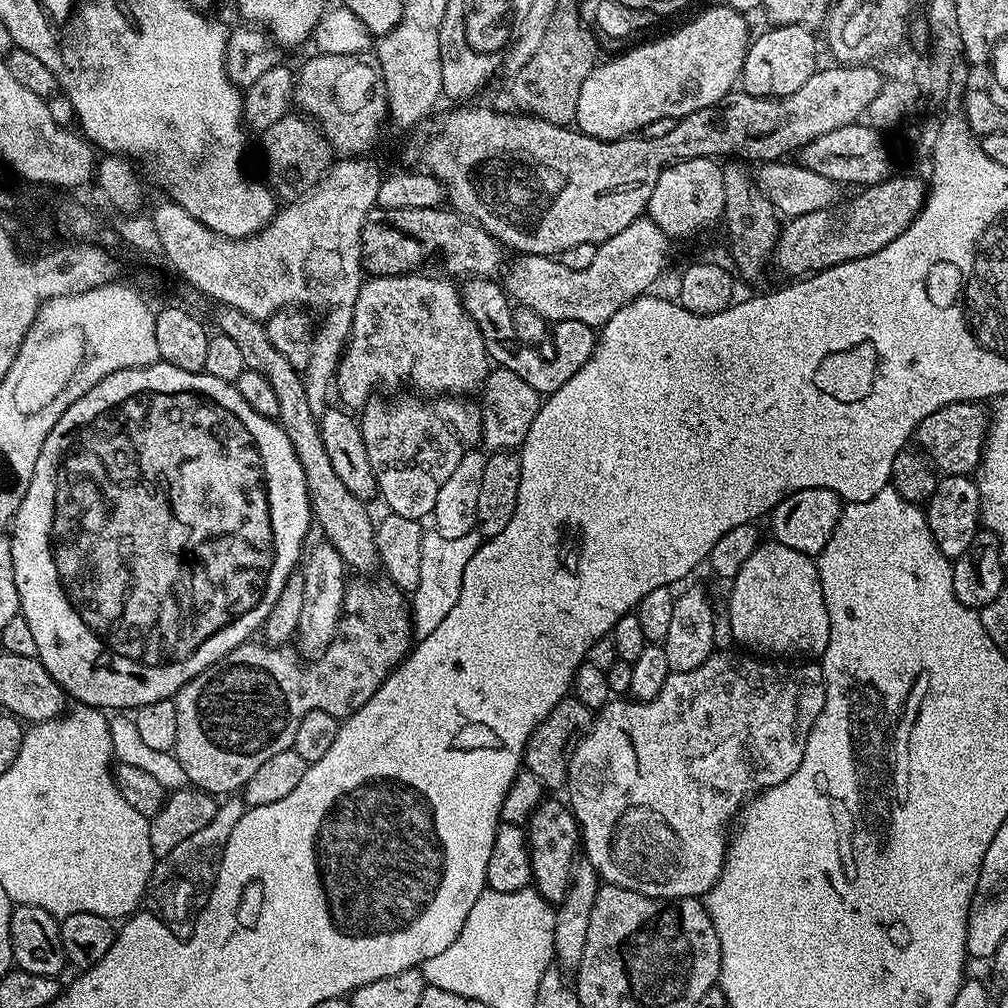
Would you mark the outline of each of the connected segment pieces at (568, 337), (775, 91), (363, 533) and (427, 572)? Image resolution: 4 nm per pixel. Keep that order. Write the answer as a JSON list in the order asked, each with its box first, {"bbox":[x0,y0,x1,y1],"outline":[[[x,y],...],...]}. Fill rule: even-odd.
[{"bbox":[460,279,597,394],"outline":[[[465,279],[460,288],[460,300],[470,314],[470,318],[474,318],[474,322],[482,334],[489,361],[497,368],[514,370],[514,374],[518,374],[518,378],[523,378],[527,384],[534,386],[534,390],[538,393],[550,394],[554,390],[558,390],[558,386],[566,386],[566,382],[570,382],[570,378],[574,378],[574,374],[578,374],[578,370],[582,370],[582,366],[586,366],[586,362],[592,356],[597,333],[590,325],[577,320],[559,321],[557,328],[562,333],[564,340],[561,338],[559,352],[549,361],[542,358],[536,346],[518,342],[518,334],[514,330],[514,318],[512,317],[513,305],[510,303],[508,293],[495,279]]]},{"bbox":[742,24,818,98],"outline":[[[777,24],[769,29],[769,32],[762,33],[757,40],[755,37],[748,45],[742,73],[742,88],[752,96],[779,98],[786,94],[794,94],[794,90],[799,90],[808,81],[810,74],[818,70],[818,63],[816,64],[817,33],[813,29],[803,28],[797,24]]]},{"bbox":[216,306,378,574],"outline":[[[222,306],[222,307],[219,307],[217,311],[219,311],[216,316],[216,322],[219,326],[219,328],[217,329],[219,330],[219,333],[228,338],[232,338],[234,342],[237,343],[237,347],[239,347],[241,351],[242,360],[243,360],[245,369],[247,371],[262,373],[263,377],[266,378],[268,383],[270,383],[270,386],[273,387],[274,394],[277,395],[278,410],[279,410],[277,421],[280,427],[283,429],[286,436],[289,438],[291,445],[294,446],[295,453],[298,454],[298,460],[300,461],[300,463],[302,463],[303,473],[306,474],[307,494],[308,494],[308,500],[311,502],[313,519],[315,520],[317,527],[319,528],[320,526],[321,530],[324,532],[323,537],[327,540],[327,542],[332,544],[334,550],[336,550],[338,554],[341,555],[342,562],[344,563],[344,565],[346,565],[349,569],[351,569],[351,571],[353,568],[353,570],[356,571],[356,574],[364,574],[364,573],[367,573],[367,572],[364,572],[367,570],[367,568],[373,567],[375,569],[378,564],[378,557],[376,555],[375,521],[374,519],[372,520],[369,512],[366,510],[366,508],[368,508],[367,503],[363,500],[358,499],[356,495],[350,494],[349,491],[346,490],[346,486],[344,486],[343,483],[339,481],[336,473],[334,472],[334,466],[331,465],[330,458],[327,457],[326,448],[322,445],[322,438],[321,438],[319,419],[318,419],[317,413],[310,410],[309,398],[307,398],[306,396],[306,390],[305,390],[303,377],[301,376],[301,373],[296,368],[291,366],[290,362],[287,362],[286,358],[284,358],[283,355],[279,353],[278,350],[276,350],[273,345],[271,345],[269,335],[266,334],[264,324],[261,321],[254,319],[252,316],[248,314],[242,313],[240,310],[234,310],[233,307]]]},{"bbox":[410,530,483,641],"outline":[[[434,530],[427,531],[422,542],[422,561],[419,562],[419,582],[412,593],[410,607],[413,619],[413,637],[417,641],[425,640],[434,632],[438,622],[446,618],[446,614],[454,608],[461,594],[462,576],[466,564],[483,543],[483,536],[473,530],[462,538],[445,538]]]}]

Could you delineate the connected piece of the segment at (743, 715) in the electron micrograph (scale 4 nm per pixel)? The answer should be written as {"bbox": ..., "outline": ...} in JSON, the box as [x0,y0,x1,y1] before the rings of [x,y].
{"bbox":[566,650,826,900],"outline":[[[716,650],[706,658],[706,662],[702,662],[702,666],[694,670],[669,672],[666,686],[658,690],[653,700],[633,702],[628,698],[613,699],[605,708],[595,713],[591,730],[576,744],[568,763],[566,803],[580,826],[582,852],[583,855],[584,852],[588,855],[585,856],[586,862],[596,871],[603,883],[622,886],[638,894],[657,896],[660,900],[703,897],[718,882],[724,869],[730,843],[729,828],[734,817],[753,796],[786,782],[786,778],[790,778],[790,774],[798,770],[802,754],[806,754],[808,735],[818,714],[822,714],[826,698],[823,667],[816,662],[769,662],[767,659],[753,658],[748,654],[740,655],[744,656]]]}

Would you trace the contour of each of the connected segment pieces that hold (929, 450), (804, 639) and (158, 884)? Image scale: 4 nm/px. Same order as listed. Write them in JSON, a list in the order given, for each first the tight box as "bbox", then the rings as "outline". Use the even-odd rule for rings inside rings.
[{"bbox":[914,402,990,476],"outline":[[[961,402],[947,404],[942,410],[934,410],[930,418],[922,418],[914,437],[919,451],[928,457],[937,473],[945,476],[966,476],[975,473],[984,456],[984,441],[988,439],[990,416],[979,403]]]},{"bbox":[728,542,830,658],"outline":[[[762,542],[756,547],[754,554],[750,554],[750,558],[746,558],[746,562],[742,562],[742,570],[738,570],[736,577],[731,580],[730,588],[732,588],[732,593],[728,596],[728,628],[732,631],[733,638],[744,647],[741,649],[752,654],[759,654],[764,658],[823,657],[826,646],[830,642],[830,614],[826,610],[826,598],[822,594],[822,582],[816,569],[816,560],[813,557],[802,554],[798,550],[790,550],[790,546],[782,546],[775,542],[769,542],[769,544]]]},{"bbox":[143,799,245,926],"outline":[[[225,799],[217,807],[214,822],[210,822],[210,826],[197,830],[191,838],[178,842],[178,846],[174,846],[170,854],[157,859],[152,867],[152,876],[148,879],[148,891],[143,898],[147,911],[169,926],[177,926],[176,924],[182,923],[183,920],[195,921],[216,885],[226,842],[230,842],[230,830],[238,826],[238,818],[242,818],[245,810],[243,799]]]}]

